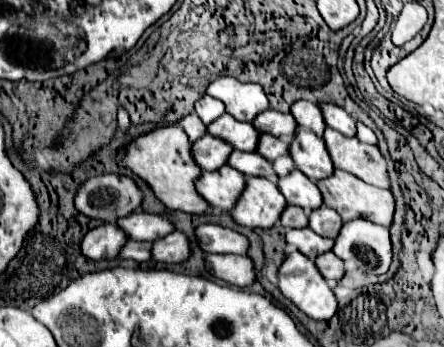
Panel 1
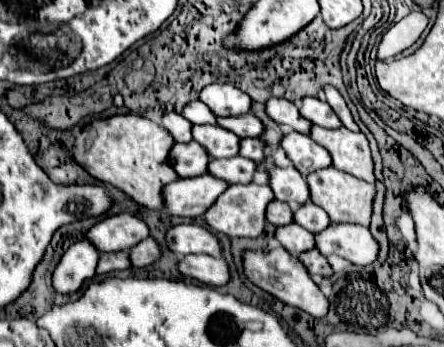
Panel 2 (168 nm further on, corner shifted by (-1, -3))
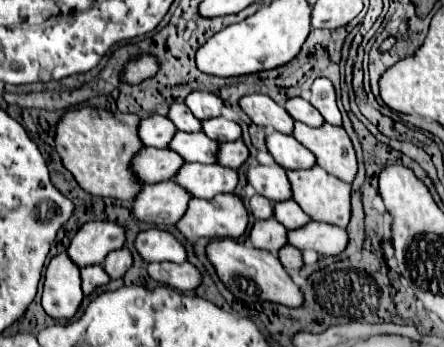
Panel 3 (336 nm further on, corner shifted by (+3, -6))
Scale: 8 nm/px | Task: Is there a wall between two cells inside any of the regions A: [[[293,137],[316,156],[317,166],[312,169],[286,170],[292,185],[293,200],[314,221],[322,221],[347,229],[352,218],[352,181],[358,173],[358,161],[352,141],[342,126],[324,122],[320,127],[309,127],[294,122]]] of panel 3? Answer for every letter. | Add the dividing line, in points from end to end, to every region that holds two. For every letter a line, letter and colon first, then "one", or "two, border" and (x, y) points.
A: two, border (317, 166), (321, 166), (327, 172), (350, 184)

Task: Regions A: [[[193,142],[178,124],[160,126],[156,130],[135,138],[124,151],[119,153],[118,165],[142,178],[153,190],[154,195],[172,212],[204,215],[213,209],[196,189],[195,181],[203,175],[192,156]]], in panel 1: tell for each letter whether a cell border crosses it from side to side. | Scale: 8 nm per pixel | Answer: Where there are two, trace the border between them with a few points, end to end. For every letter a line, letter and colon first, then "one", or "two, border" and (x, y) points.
A: one

